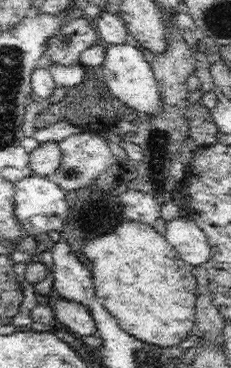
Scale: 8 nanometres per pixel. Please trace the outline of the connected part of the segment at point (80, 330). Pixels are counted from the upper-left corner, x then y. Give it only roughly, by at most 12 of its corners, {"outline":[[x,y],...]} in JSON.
{"outline":[[58,297],[54,315],[78,337],[98,334],[90,310]]}

